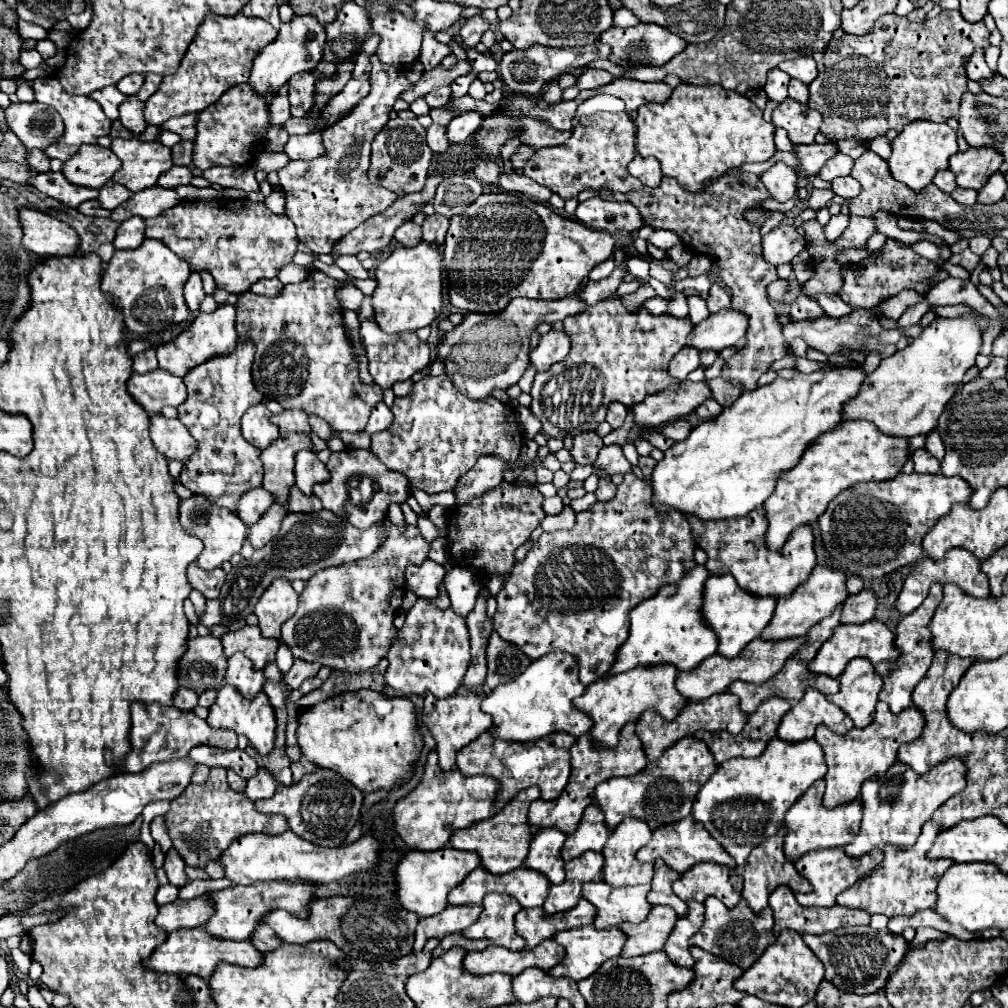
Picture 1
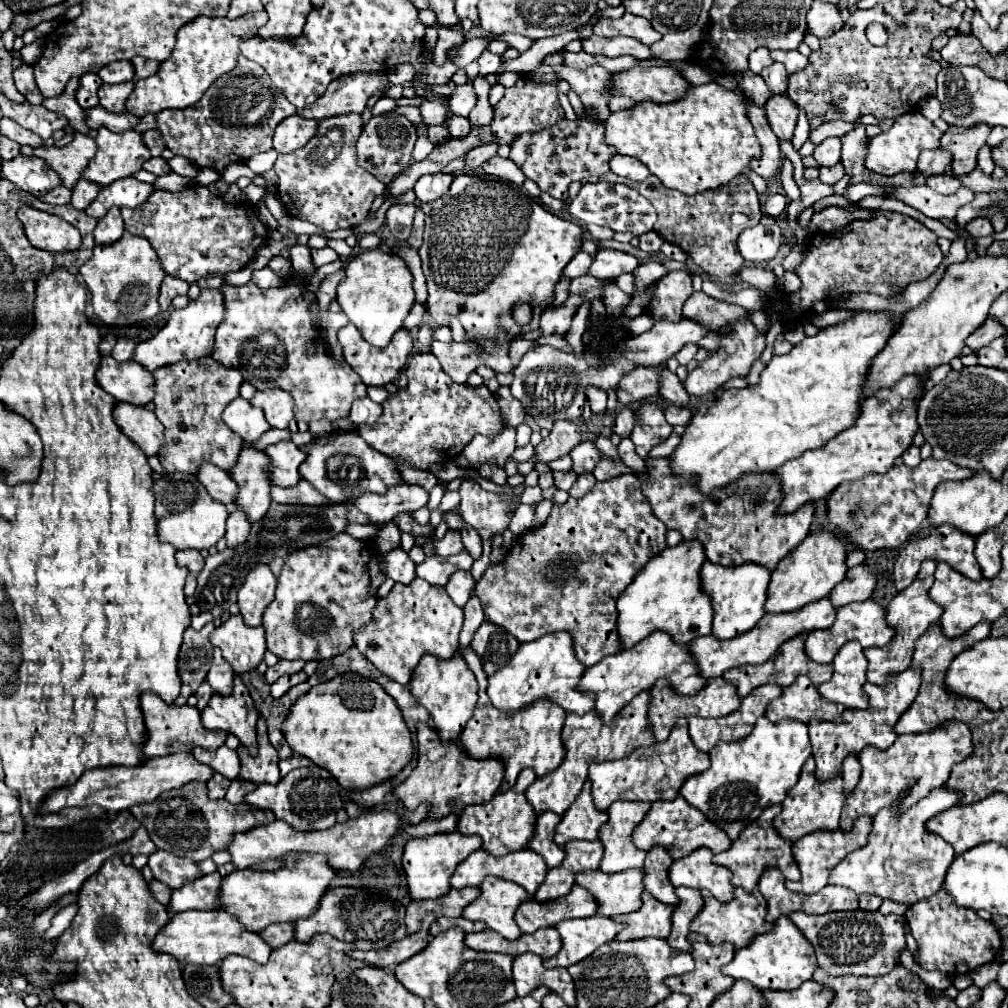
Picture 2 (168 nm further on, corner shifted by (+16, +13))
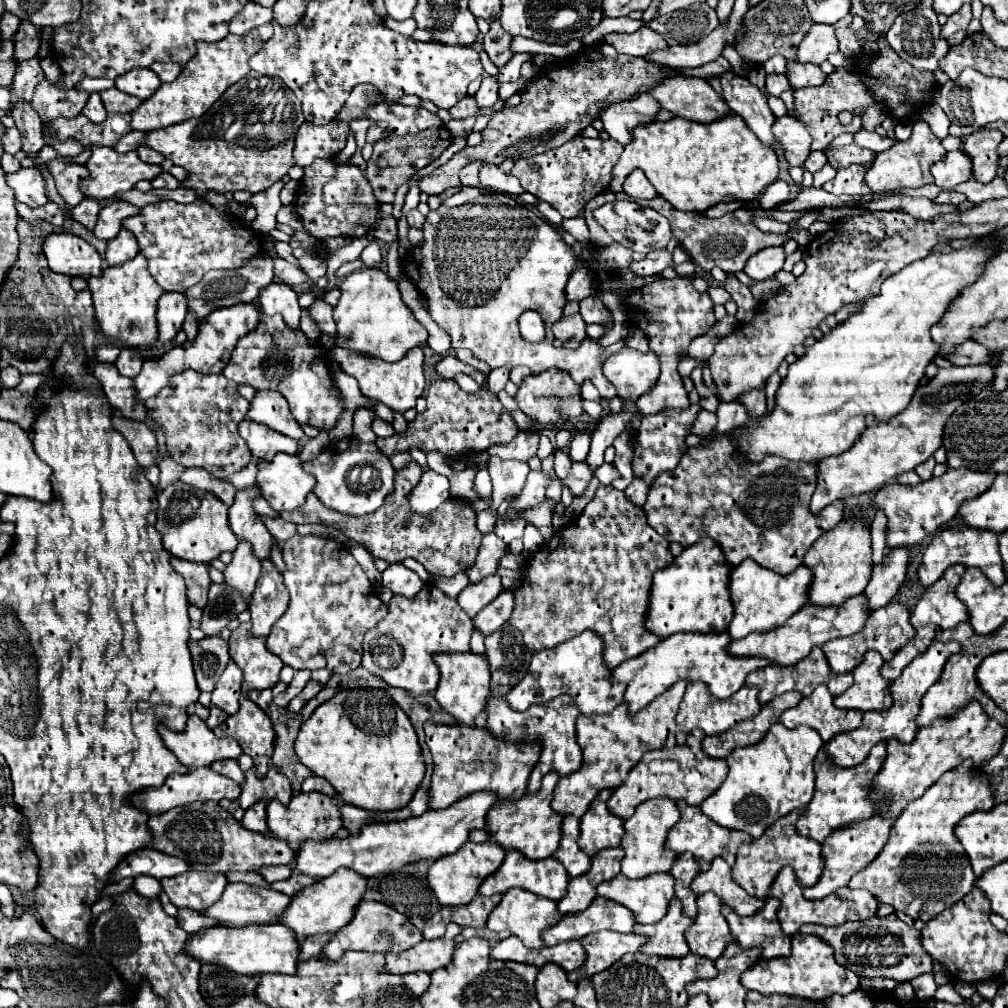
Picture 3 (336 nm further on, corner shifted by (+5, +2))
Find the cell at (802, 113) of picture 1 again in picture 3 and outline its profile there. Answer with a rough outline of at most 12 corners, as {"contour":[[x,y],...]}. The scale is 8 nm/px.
{"contour":[[793,116],[775,120],[773,136],[789,166],[803,166],[811,136]]}

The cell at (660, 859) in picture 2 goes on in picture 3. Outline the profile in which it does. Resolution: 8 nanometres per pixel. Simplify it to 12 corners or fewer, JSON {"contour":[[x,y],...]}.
{"contour":[[681,854],[671,868],[683,914],[695,918],[697,894],[691,882],[701,870],[693,854]]}

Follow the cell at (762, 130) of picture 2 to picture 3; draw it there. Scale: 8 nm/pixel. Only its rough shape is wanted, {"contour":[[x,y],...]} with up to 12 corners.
{"contour":[[733,70],[719,80],[729,108],[773,146],[767,98]]}

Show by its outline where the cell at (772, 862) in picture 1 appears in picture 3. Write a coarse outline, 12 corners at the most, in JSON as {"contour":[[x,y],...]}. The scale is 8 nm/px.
{"contour":[[799,812],[739,848],[733,880],[765,898],[783,866],[803,888],[825,866],[821,844],[797,834]]}

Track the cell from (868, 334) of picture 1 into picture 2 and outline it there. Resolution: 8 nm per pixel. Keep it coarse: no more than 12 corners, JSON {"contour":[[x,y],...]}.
{"contour":[[692,293],[684,317],[718,331],[728,321],[750,319],[748,309]]}

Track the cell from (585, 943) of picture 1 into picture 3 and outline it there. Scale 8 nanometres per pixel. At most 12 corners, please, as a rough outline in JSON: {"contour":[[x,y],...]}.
{"contour":[[601,930],[585,936],[587,960],[573,982],[607,970],[647,936]]}

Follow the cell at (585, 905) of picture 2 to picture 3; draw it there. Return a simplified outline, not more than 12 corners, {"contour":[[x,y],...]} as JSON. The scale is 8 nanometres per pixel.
{"contour":[[609,898],[543,932],[545,946],[599,930],[633,932],[635,916]]}

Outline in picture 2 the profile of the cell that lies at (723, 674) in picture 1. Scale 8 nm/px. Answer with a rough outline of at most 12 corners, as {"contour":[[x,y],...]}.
{"contour":[[820,599],[764,615],[752,631],[690,641],[700,677],[762,665],[794,635],[826,629],[836,609]]}

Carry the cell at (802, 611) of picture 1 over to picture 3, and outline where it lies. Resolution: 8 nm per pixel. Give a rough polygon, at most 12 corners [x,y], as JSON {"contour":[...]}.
{"contour":[[845,518],[805,556],[811,604],[863,594],[871,530]]}

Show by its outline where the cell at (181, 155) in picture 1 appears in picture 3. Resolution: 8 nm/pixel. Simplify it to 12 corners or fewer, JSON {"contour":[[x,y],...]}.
{"contour":[[137,148],[137,154],[147,164],[161,164],[163,154],[145,148]]}

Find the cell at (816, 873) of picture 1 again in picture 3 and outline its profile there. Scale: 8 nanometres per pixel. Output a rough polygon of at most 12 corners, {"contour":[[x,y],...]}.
{"contour":[[867,818],[823,842],[825,870],[805,898],[847,886],[887,844],[891,824]]}

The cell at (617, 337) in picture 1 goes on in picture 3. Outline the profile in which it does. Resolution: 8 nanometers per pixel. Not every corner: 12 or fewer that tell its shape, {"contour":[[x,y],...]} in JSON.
{"contour":[[565,372],[523,380],[515,394],[531,420],[583,414],[581,388]]}

